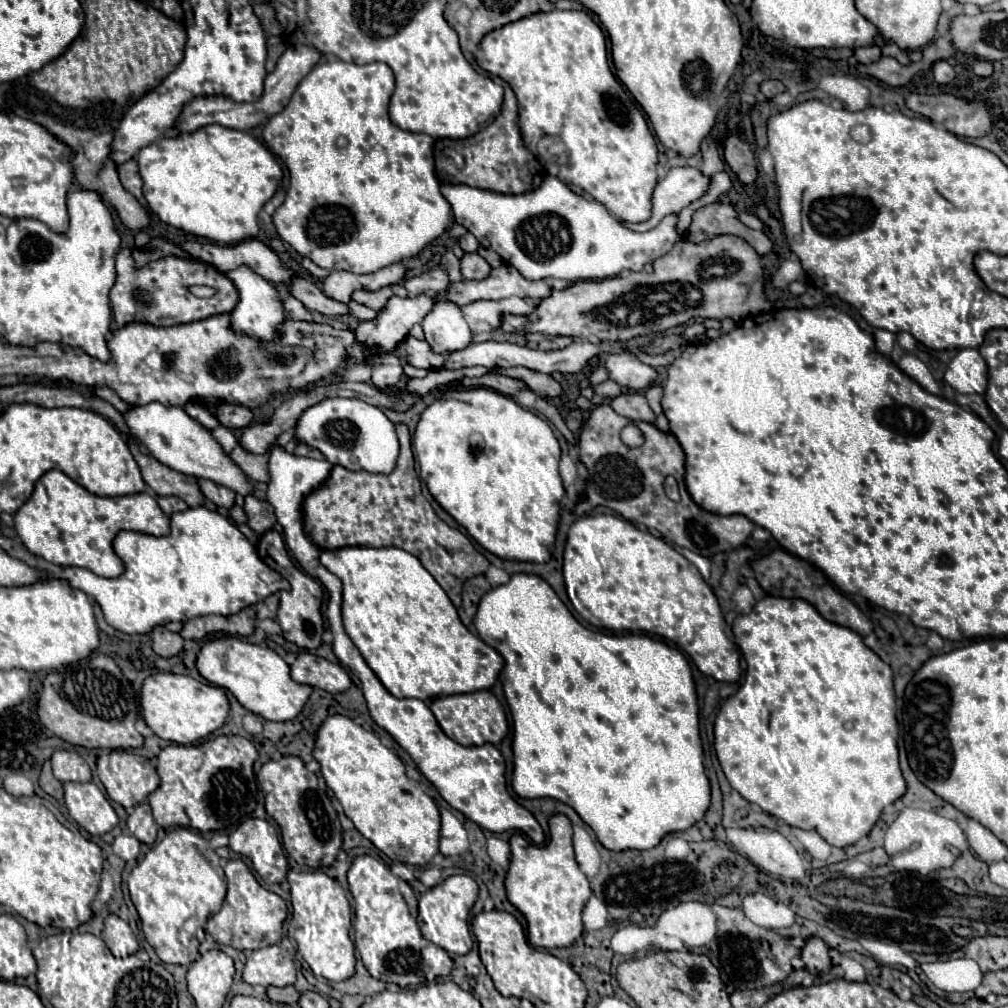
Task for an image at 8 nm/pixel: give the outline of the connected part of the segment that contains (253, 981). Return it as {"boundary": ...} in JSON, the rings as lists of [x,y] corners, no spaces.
{"boundary":[[[279,945],[257,949],[253,951],[253,955],[247,957],[243,979],[249,985],[263,985],[263,987],[293,985],[295,983],[293,957]]]}

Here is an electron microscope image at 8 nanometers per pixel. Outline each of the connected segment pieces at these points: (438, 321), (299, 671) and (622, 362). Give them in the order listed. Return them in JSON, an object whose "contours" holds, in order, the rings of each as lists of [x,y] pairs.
{"contours":[[[[435,303],[433,311],[423,319],[425,341],[433,353],[447,355],[465,349],[471,343],[471,331],[461,309],[455,303]]],[[[299,653],[291,665],[291,677],[297,683],[319,687],[329,693],[341,693],[349,689],[351,679],[341,665],[335,665],[313,653]]],[[[633,353],[607,355],[605,367],[607,367],[609,379],[619,383],[621,387],[629,387],[635,391],[647,389],[657,379],[655,369],[641,363]]]]}

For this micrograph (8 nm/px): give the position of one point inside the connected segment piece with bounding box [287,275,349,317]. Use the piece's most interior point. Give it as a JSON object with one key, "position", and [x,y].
{"position":[314,299]}

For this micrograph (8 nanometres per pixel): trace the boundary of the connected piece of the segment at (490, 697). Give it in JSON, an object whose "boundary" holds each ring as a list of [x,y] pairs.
{"boundary":[[[473,691],[473,693],[463,693],[463,695],[449,695],[449,697],[439,697],[431,703],[431,711],[445,731],[447,737],[461,745],[483,745],[483,743],[493,743],[497,745],[505,735],[507,735],[507,717],[499,701],[491,691]]]}

